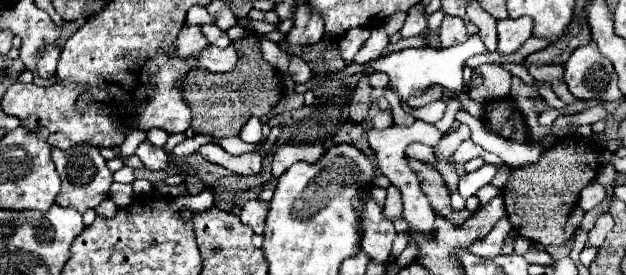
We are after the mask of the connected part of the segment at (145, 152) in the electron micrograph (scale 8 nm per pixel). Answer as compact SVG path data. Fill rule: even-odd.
M147 140L137 148L135 156L137 156L137 158L143 162L143 166L145 166L147 170L151 170L151 172L161 172L161 168L165 168L165 164L169 162L165 150L153 146L153 144L147 142Z

